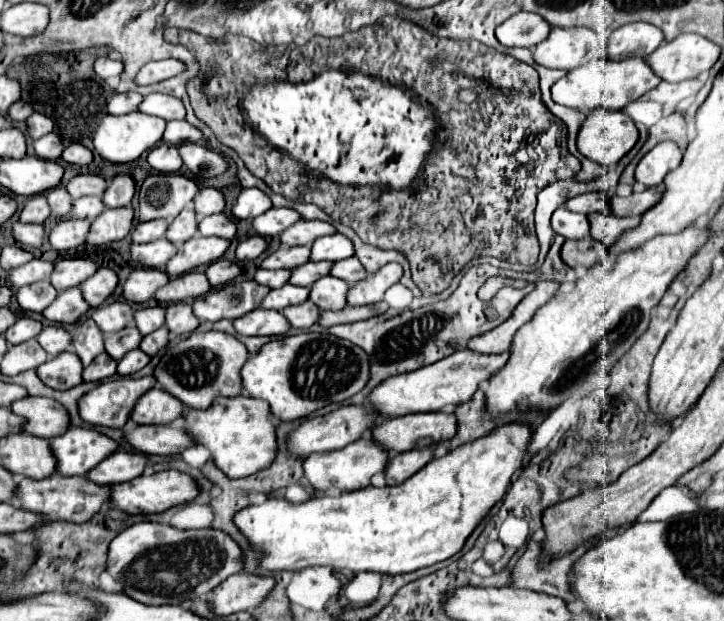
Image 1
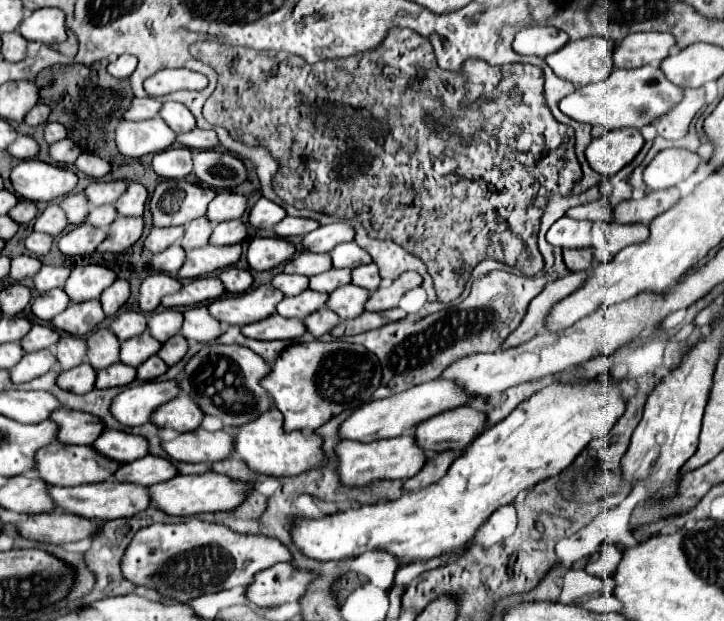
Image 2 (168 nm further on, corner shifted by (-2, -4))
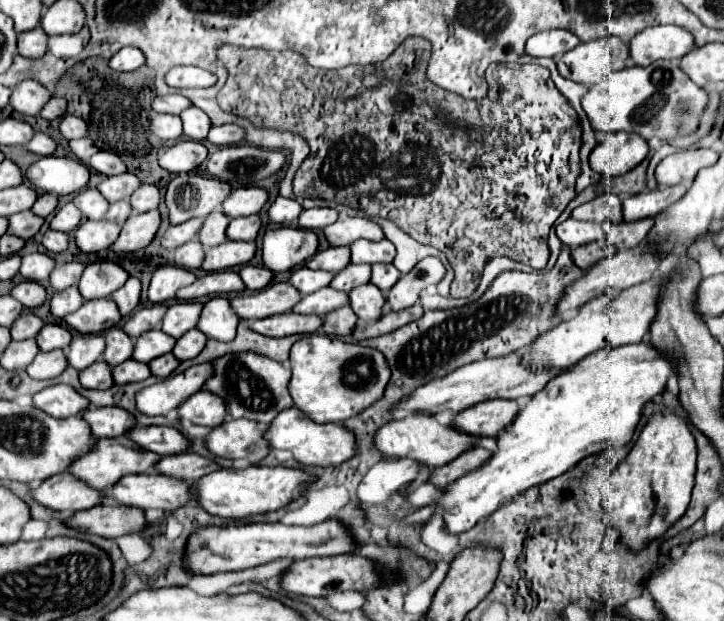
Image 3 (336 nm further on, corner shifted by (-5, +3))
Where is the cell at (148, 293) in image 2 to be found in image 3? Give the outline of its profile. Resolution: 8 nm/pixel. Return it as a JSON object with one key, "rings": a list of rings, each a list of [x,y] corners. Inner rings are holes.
{"rings":[[[161,266],[153,272],[147,296],[153,304],[159,304],[159,302],[175,298],[175,292],[183,286],[189,286],[191,282],[195,282],[193,272],[185,268],[177,268],[177,266]]]}

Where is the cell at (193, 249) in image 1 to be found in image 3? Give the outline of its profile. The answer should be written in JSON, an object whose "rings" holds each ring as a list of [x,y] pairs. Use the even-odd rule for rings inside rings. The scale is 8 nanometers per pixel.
{"rings":[[[227,240],[215,248],[205,250],[205,260],[201,270],[217,272],[233,266],[243,266],[255,256],[255,242],[233,242]]]}

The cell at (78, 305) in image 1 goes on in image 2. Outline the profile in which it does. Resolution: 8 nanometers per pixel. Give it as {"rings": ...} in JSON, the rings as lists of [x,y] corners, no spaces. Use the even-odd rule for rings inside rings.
{"rings":[[[84,301],[84,303],[70,303],[66,311],[52,319],[52,325],[60,331],[70,335],[82,337],[96,329],[106,319],[100,301]]]}

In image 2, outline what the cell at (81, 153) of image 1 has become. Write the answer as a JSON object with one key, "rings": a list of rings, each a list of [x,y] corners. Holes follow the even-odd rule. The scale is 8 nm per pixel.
{"rings":[[[82,153],[78,159],[76,159],[76,169],[86,173],[88,177],[92,179],[102,179],[110,173],[112,165],[110,161],[98,157],[98,155],[92,155],[92,153]]]}

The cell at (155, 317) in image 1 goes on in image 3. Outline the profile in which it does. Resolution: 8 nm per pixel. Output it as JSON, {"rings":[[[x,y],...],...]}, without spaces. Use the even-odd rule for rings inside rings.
{"rings":[[[175,302],[167,308],[161,322],[161,330],[173,338],[181,338],[187,330],[197,326],[201,308],[203,306],[199,302]]]}

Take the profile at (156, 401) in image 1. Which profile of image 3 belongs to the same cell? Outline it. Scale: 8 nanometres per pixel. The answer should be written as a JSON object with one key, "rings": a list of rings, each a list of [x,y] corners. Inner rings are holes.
{"rings":[[[199,390],[197,394],[189,396],[179,408],[177,414],[181,420],[189,420],[199,426],[217,426],[225,420],[227,410],[223,410],[223,402],[215,398],[215,394],[207,394],[205,390]]]}

